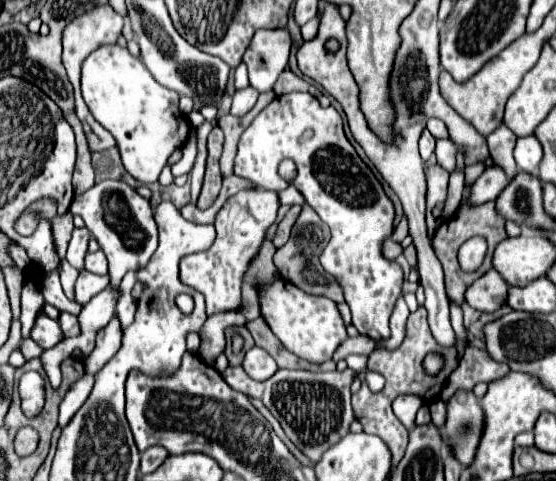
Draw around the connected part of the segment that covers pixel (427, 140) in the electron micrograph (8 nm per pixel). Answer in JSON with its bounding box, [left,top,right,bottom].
[419,130,435,162]

